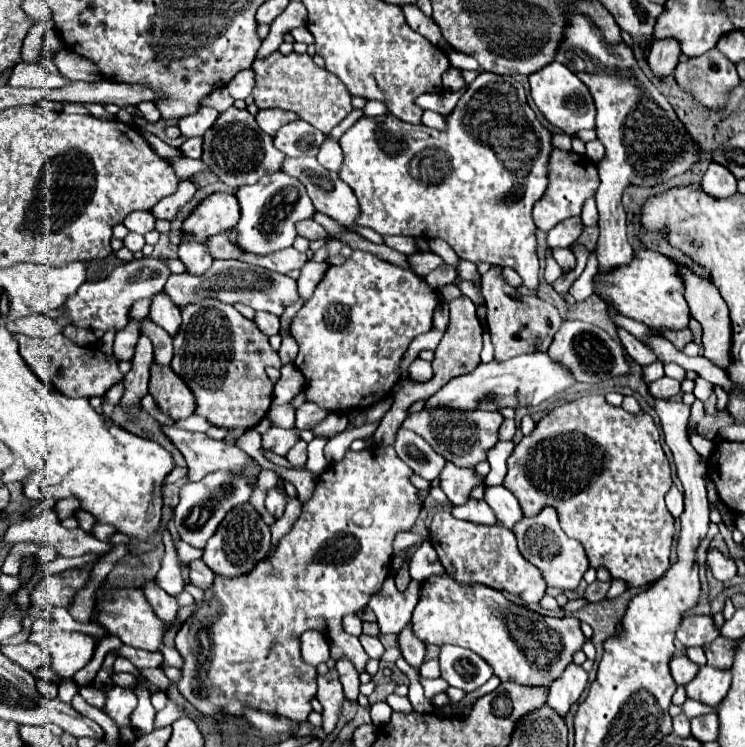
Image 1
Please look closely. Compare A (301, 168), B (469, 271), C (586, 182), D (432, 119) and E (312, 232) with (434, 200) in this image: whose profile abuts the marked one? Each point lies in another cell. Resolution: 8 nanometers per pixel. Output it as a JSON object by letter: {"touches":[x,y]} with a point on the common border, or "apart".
{"A":{"touches":[354,195]},"B":{"touches":[467,259]},"C":{"touches":[544,192]},"D":{"touches":[435,127]},"E":"apart"}

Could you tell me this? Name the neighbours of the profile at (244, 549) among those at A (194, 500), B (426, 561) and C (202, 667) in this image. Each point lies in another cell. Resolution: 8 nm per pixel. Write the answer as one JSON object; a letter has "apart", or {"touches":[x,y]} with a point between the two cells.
{"A":{"touches":[222,520]},"B":"apart","C":{"touches":[241,573]}}

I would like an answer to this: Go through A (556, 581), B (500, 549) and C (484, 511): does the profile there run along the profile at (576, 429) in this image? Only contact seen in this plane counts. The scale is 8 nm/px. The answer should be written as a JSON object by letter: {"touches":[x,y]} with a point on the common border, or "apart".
{"A":{"touches":[563,530]},"B":"apart","C":"apart"}

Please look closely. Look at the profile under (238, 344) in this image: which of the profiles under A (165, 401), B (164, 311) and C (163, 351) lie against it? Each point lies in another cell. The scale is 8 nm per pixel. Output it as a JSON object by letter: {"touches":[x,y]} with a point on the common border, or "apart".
{"A":{"touches":[186,385]},"B":{"touches":[180,322]},"C":{"touches":[172,349]}}

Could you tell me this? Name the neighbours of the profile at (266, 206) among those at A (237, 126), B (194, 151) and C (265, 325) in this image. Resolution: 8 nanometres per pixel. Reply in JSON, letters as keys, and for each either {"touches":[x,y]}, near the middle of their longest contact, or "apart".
{"A":{"touches":[259,179]},"B":"apart","C":"apart"}

